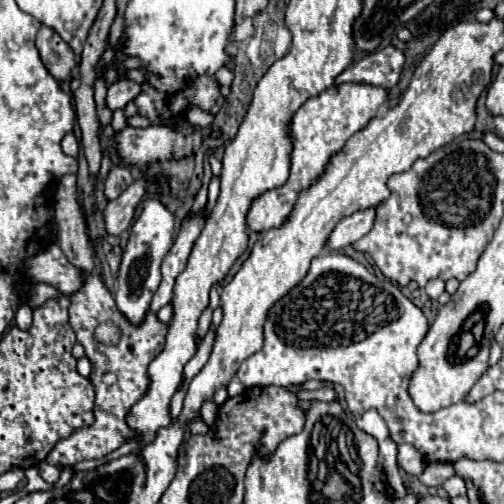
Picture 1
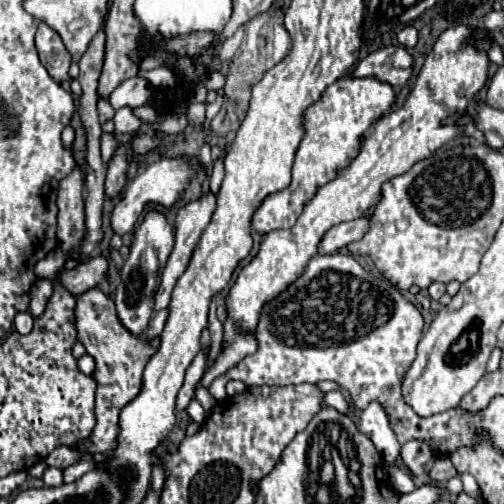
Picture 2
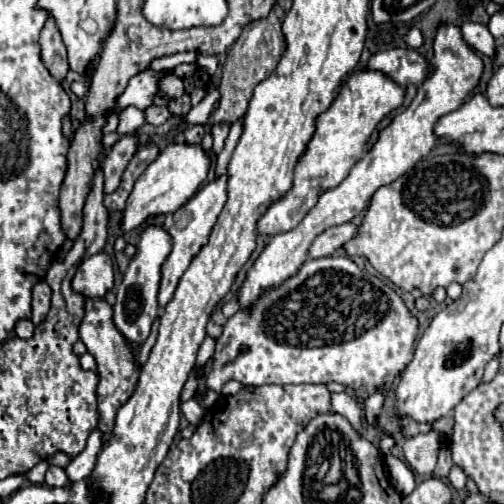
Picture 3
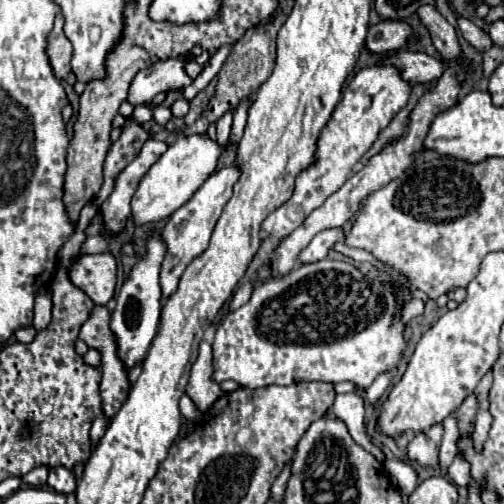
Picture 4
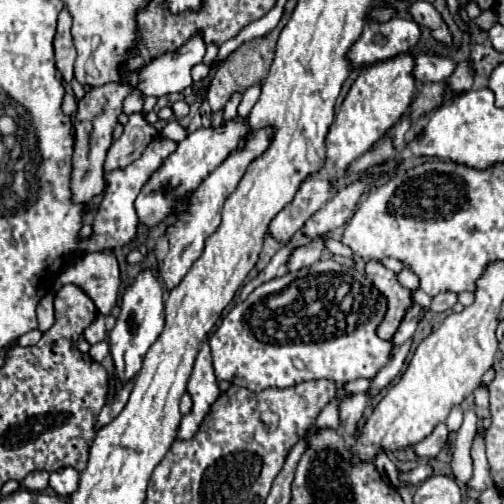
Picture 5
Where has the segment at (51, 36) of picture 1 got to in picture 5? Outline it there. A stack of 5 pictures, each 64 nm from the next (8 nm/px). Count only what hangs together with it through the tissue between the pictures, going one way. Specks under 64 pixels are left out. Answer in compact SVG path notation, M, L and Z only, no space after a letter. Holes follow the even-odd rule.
M64 8L58 16L58 30L56 30L56 38L54 38L54 54L56 54L56 68L60 70L60 74L66 82L72 82L74 62L76 62L76 48L74 48L70 28L72 28L72 16L68 16L68 10Z

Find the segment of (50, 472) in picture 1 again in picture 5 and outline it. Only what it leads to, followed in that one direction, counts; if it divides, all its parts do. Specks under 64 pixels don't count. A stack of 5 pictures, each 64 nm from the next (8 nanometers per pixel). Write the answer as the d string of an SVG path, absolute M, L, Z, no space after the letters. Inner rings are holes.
M62 468L50 474L50 488L58 494L58 496L72 496L78 488L78 470L74 468Z

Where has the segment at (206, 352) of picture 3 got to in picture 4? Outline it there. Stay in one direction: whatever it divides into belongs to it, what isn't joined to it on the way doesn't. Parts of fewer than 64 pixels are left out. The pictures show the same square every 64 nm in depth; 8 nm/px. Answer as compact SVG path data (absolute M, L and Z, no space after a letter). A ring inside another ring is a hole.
M202 342L198 360L192 366L192 374L186 386L186 394L192 398L200 412L206 412L222 396L220 386L212 380L212 372L212 346L208 342Z

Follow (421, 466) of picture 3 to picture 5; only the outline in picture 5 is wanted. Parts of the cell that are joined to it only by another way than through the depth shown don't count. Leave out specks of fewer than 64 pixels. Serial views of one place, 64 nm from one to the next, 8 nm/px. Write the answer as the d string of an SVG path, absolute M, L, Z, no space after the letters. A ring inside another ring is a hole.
M442 422L442 424L438 424L438 426L434 428L434 432L432 432L428 438L424 438L422 442L418 442L418 444L414 446L414 452L416 452L420 458L424 458L424 460L436 458L436 456L440 454L440 450L446 446L448 436L450 436L450 432L448 432L446 424Z

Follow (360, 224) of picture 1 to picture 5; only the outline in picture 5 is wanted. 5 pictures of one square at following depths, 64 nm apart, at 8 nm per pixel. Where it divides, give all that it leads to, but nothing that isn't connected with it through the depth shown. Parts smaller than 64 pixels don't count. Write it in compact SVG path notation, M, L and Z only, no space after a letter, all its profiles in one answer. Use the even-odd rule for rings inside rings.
M316 240L316 242L312 242L312 244L308 244L308 246L296 248L296 250L292 252L292 256L288 258L288 262L286 262L286 270L288 270L288 272L296 272L296 270L302 270L302 268L306 268L306 266L312 266L314 262L320 260L322 250L324 250L322 240Z

